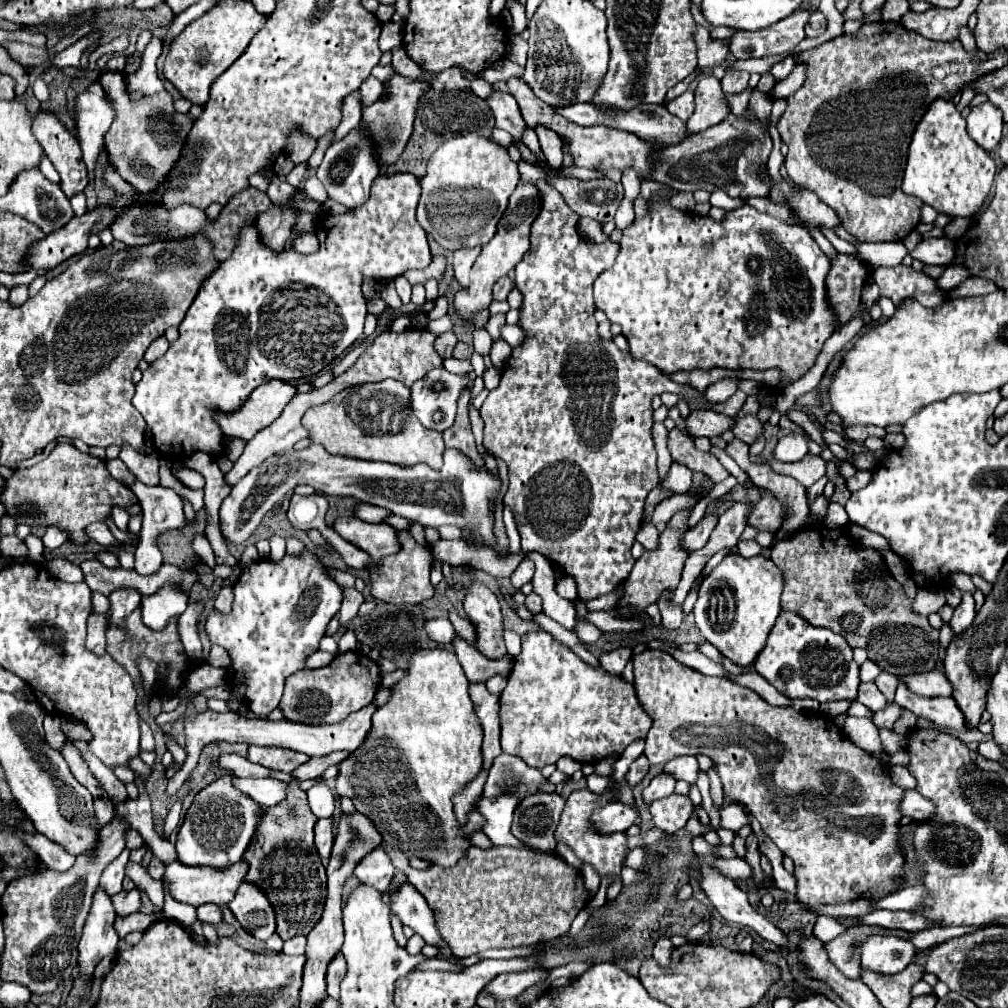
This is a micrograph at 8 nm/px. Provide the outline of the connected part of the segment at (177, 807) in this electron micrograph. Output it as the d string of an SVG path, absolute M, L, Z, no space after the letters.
M176 801L172 806L172 809L168 811L168 815L166 815L166 823L164 823L164 839L168 839L168 837L170 837L170 833L179 827L181 812L182 803L180 801Z

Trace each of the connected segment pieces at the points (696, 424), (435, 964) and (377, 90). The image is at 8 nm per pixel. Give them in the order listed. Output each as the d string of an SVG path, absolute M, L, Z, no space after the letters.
M692 411L686 419L686 431L692 437L718 437L724 431L730 431L730 423L734 423L732 417L726 417L722 413L714 411Z
M433 958L430 961L419 964L417 966L417 970L421 970L421 971L444 970L444 971L460 972L462 971L462 967L456 964L448 963L447 961L444 961L444 960Z
M368 77L364 83L362 83L362 87L360 87L360 93L362 93L362 105L366 107L366 105L370 105L370 103L374 103L374 101L378 101L380 99L380 95L382 95L382 81L378 81L376 77Z

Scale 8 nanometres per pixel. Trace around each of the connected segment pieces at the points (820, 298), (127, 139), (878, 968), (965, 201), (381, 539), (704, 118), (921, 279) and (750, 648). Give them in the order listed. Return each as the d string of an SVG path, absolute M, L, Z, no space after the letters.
M652 195L648 201L648 213L622 231L622 239L618 241L620 251L616 257L616 263L606 269L598 279L594 281L594 299L596 307L602 309L612 323L618 323L622 327L622 335L628 339L630 353L634 359L642 359L648 363L654 363L668 375L674 375L678 371L692 371L692 369L778 369L782 373L782 383L794 383L802 375L806 375L814 363L818 353L822 351L824 341L836 331L838 317L834 315L834 309L826 295L826 275L830 271L830 259L822 253L822 249L816 245L816 241L810 237L810 233L798 225L784 223L768 213L760 213L754 207L738 207L726 213L722 221L714 221L710 217L700 217L696 213L686 213L680 209L674 209L668 199L660 201L658 195Z
M104 71L100 75L100 85L114 107L114 121L104 135L104 149L110 157L110 163L114 165L116 173L134 189L152 191L158 183L162 183L162 179L166 179L166 171L170 171L170 167L174 167L178 161L184 139L192 127L192 119L174 109L168 91L130 101L126 77L120 71Z
M872 935L868 941L862 943L862 967L876 971L876 973L900 973L906 969L914 955L916 955L916 945L896 937L896 935Z
M936 99L912 135L902 191L906 191L906 195L922 199L922 203L952 219L972 217L984 205L994 175L994 159L988 155L988 151L984 151L976 141L970 139L970 135L966 133L966 121L956 111L954 103Z
M338 517L332 529L348 543L366 551L372 559L384 559L400 551L396 529L386 523L364 523L356 517Z
M712 75L702 77L696 85L694 95L696 95L696 111L688 119L688 127L692 133L704 131L730 115L720 81L716 77L712 77Z
M906 265L878 267L872 277L876 277L878 287L882 287L882 295L892 299L896 307L904 299L914 299L924 307L938 307L946 301L946 291L936 287L936 279Z
M740 555L724 557L722 563L704 579L692 611L702 637L736 665L754 665L758 653L766 647L768 633L780 613L782 583L782 573L778 573L778 567L774 567L770 559L760 555L752 559Z

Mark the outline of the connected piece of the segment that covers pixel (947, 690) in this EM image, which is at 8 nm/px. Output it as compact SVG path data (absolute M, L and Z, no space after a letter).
M928 671L928 673L912 673L902 675L900 683L904 683L912 693L936 697L936 695L952 695L952 687L942 671Z

